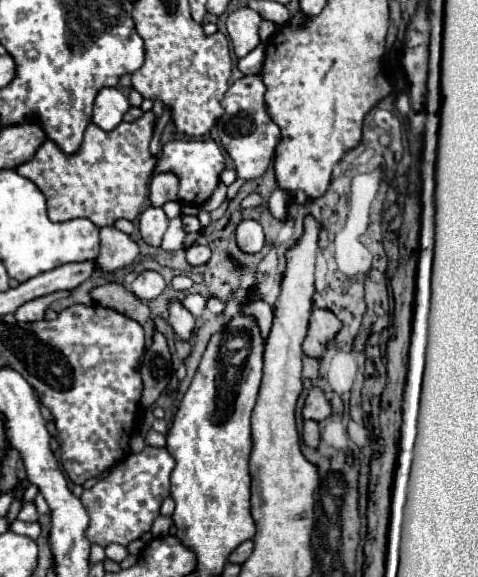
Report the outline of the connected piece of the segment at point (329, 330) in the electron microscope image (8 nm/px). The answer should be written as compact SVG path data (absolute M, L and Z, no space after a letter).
M314 309L308 325L308 335L304 341L304 353L314 359L322 357L322 353L326 351L326 343L340 331L340 327L342 323L336 319L332 311Z

